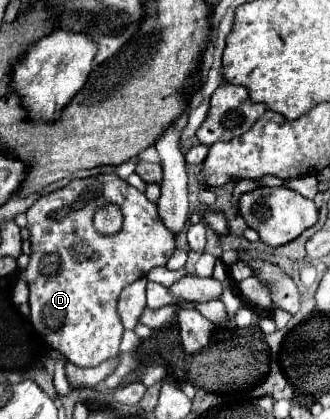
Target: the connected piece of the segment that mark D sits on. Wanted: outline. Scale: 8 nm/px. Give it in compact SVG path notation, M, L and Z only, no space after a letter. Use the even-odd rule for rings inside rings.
M99 173L87 179L73 179L69 185L41 195L27 211L27 229L31 241L29 269L25 269L25 281L29 285L29 321L37 335L53 349L65 355L65 359L77 367L95 367L107 357L119 353L123 325L115 311L119 293L133 281L145 277L149 269L165 265L175 249L175 235L165 227L159 217L159 209L145 193L119 179L115 173ZM117 205L123 213L123 227L119 233L103 235L93 225L93 215L105 207Z

